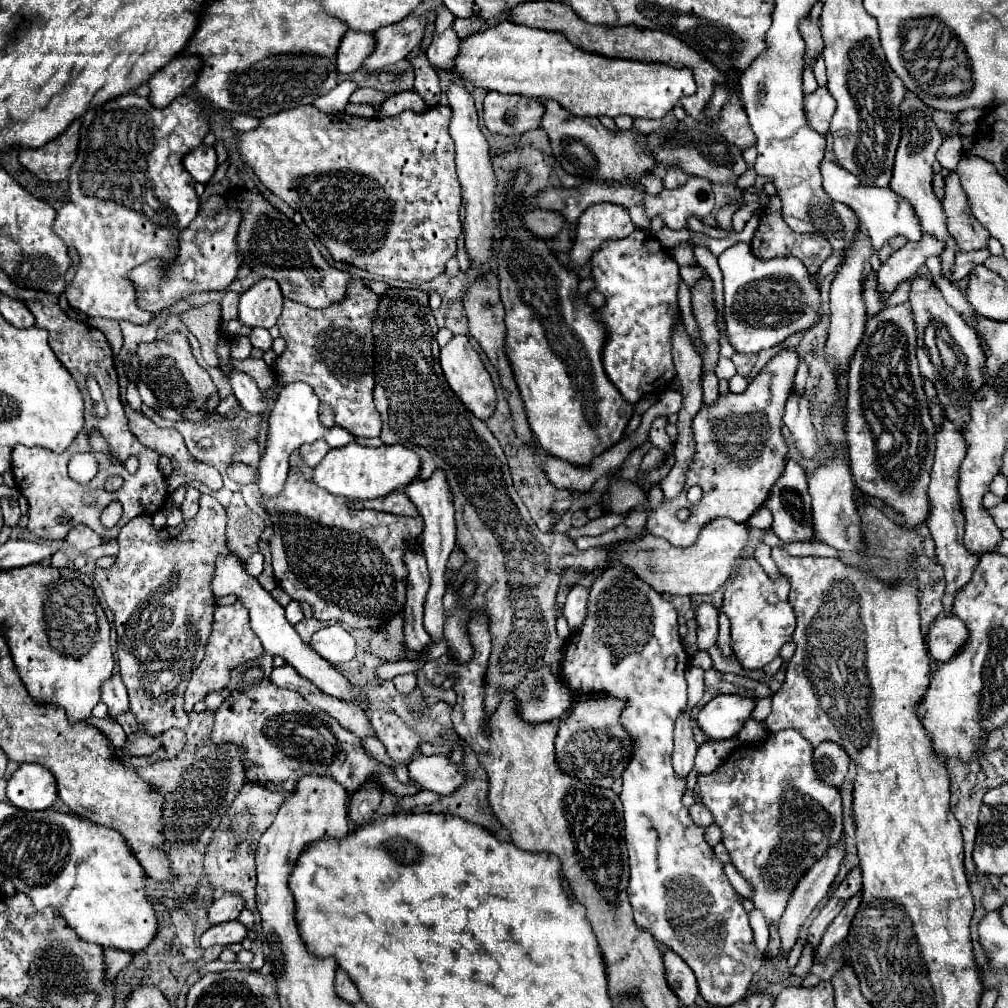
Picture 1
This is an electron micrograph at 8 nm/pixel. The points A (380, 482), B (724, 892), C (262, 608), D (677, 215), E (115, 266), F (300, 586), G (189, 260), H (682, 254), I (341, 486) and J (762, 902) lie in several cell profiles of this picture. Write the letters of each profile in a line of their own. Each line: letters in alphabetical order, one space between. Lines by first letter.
A I
B
C
D
E
F
G
H
J

